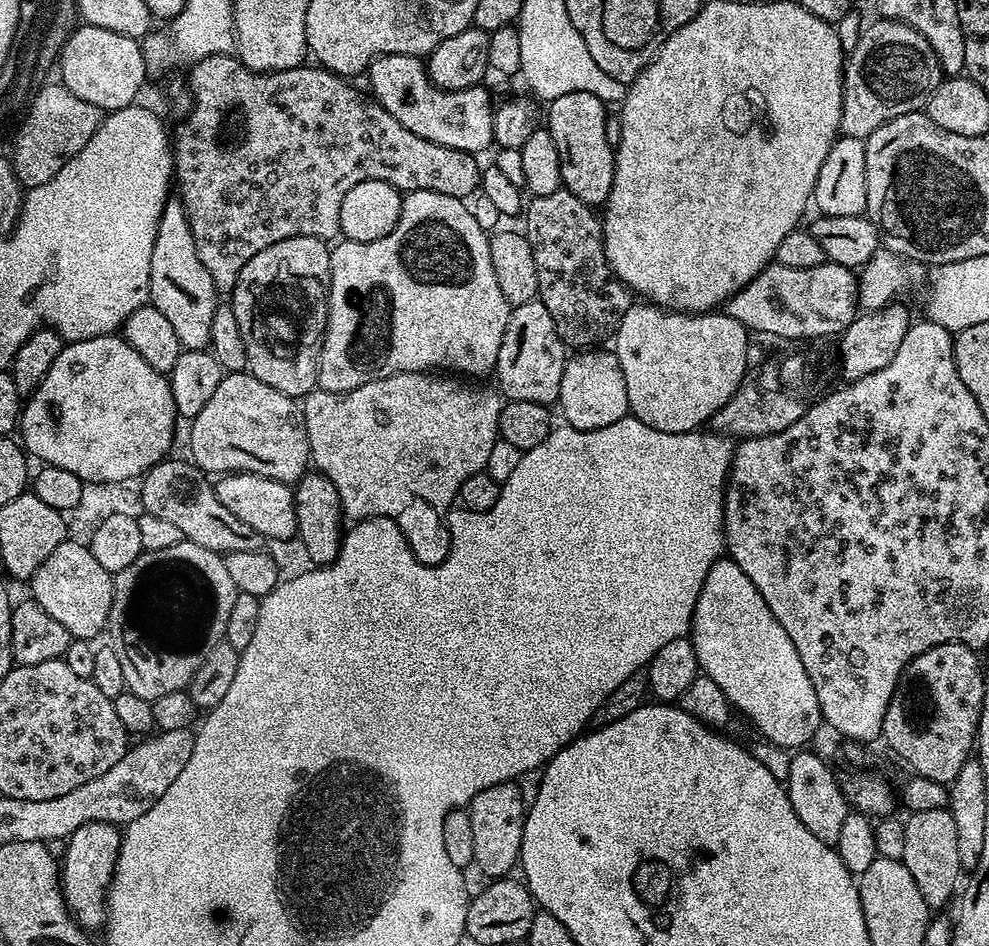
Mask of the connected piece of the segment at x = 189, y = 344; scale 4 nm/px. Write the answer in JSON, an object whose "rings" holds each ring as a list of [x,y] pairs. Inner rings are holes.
{"rings":[[[170,198],[164,204],[162,218],[154,238],[154,254],[150,254],[150,303],[166,317],[178,334],[178,342],[184,350],[205,350],[210,345],[210,322],[218,303],[214,278],[210,278],[198,250],[194,246],[194,234],[186,218],[184,204],[178,198]]]}

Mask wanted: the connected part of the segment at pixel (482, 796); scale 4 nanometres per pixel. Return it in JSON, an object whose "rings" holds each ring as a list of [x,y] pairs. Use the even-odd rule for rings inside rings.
{"rings":[[[509,782],[490,786],[490,790],[479,792],[467,807],[474,832],[472,864],[480,867],[488,878],[507,877],[511,873],[508,871],[515,869],[520,859],[526,800],[520,797],[518,785],[519,783]]]}

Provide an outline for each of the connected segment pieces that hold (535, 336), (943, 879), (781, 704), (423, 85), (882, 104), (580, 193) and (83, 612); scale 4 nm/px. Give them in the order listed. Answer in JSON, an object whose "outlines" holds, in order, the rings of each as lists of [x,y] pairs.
{"outlines":[[[[540,299],[515,305],[508,313],[506,334],[502,334],[502,346],[498,350],[498,362],[494,369],[495,383],[505,401],[538,402],[552,406],[559,401],[566,361],[566,345],[554,330],[554,318]]],[[[947,807],[914,812],[904,820],[904,829],[906,854],[903,861],[906,870],[910,870],[910,878],[914,878],[918,890],[922,890],[922,898],[927,902],[929,909],[944,910],[944,907],[951,902],[952,895],[954,895],[953,900],[957,895],[962,875],[958,858],[958,837],[952,813]]],[[[721,558],[710,566],[694,606],[690,639],[703,675],[714,678],[729,705],[737,708],[767,743],[789,750],[811,745],[808,743],[822,728],[822,717],[810,674],[806,674],[790,634],[782,630],[782,622],[758,594],[758,586],[732,559]]],[[[402,54],[378,57],[368,65],[367,76],[372,87],[371,95],[387,112],[394,114],[406,130],[418,134],[418,138],[473,154],[493,147],[494,103],[484,86],[444,90],[428,77],[428,69],[421,57]]],[[[880,18],[877,21],[877,24],[872,24],[869,28],[867,25],[861,31],[858,46],[854,46],[854,50],[847,53],[844,66],[844,105],[840,130],[843,135],[862,141],[867,140],[870,134],[874,134],[886,122],[902,114],[921,111],[942,79],[938,54],[934,54],[930,42],[926,42],[926,38],[918,34],[918,30],[897,20]]],[[[562,94],[562,98],[551,101],[546,108],[546,127],[550,138],[554,138],[554,146],[558,146],[562,185],[570,194],[574,194],[574,198],[582,198],[582,202],[593,206],[603,206],[608,201],[610,186],[614,182],[616,153],[606,140],[606,120],[609,113],[604,101],[594,98],[594,94]]],[[[67,539],[60,543],[58,550],[53,550],[42,566],[38,566],[30,581],[30,596],[46,614],[50,614],[50,618],[62,622],[73,638],[95,641],[96,635],[99,632],[101,635],[108,626],[113,579],[113,573],[102,570],[88,546]]]]}

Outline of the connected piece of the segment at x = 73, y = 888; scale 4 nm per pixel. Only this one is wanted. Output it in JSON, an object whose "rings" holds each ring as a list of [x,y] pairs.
{"rings":[[[94,822],[74,830],[64,848],[64,860],[60,864],[60,886],[64,890],[64,900],[77,924],[85,930],[99,929],[106,920],[106,897],[116,869],[116,859],[120,853],[122,832],[115,824]]]}

